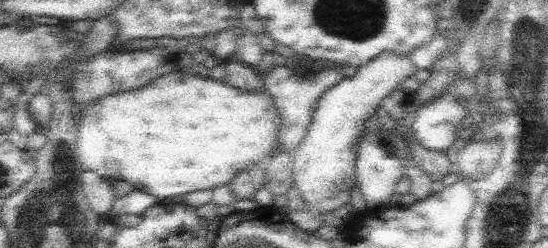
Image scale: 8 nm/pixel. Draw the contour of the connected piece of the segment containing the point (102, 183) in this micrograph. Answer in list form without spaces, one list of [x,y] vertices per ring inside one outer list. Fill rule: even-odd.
[[[84,170],[81,174],[81,181],[90,208],[106,217],[117,199],[113,181],[90,170]]]

